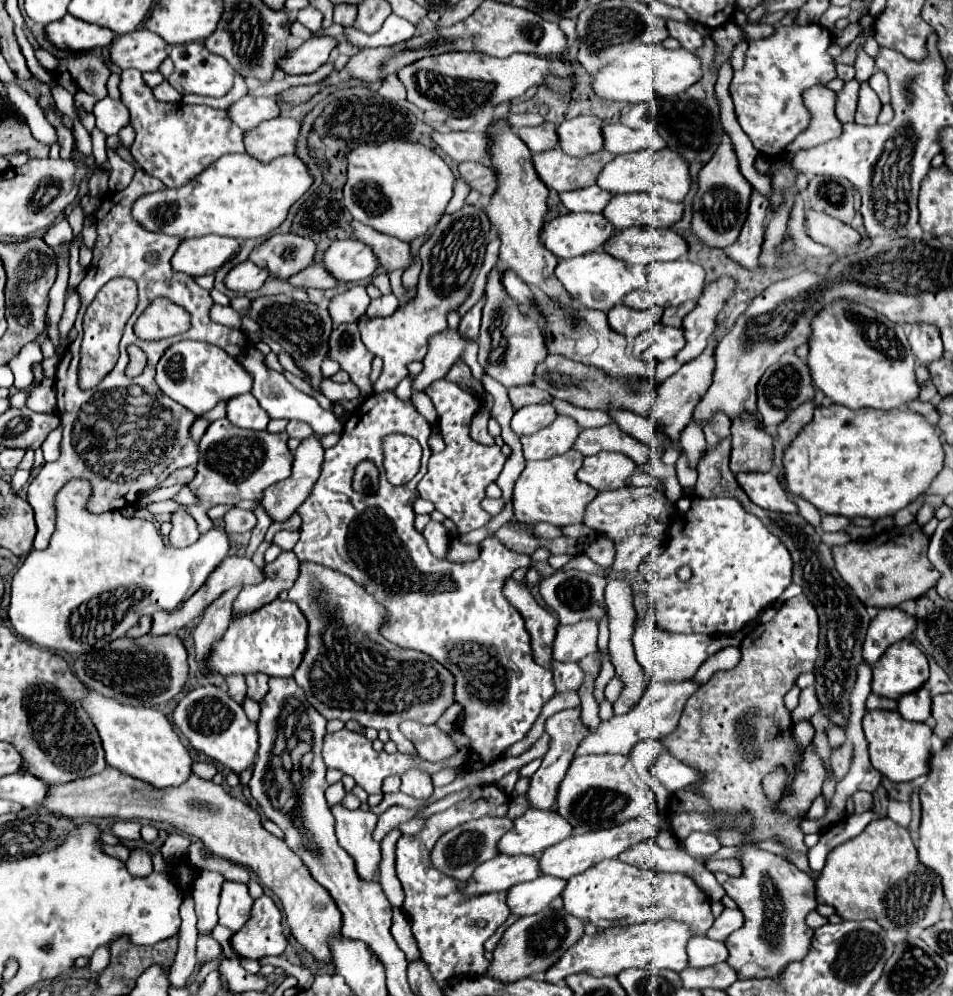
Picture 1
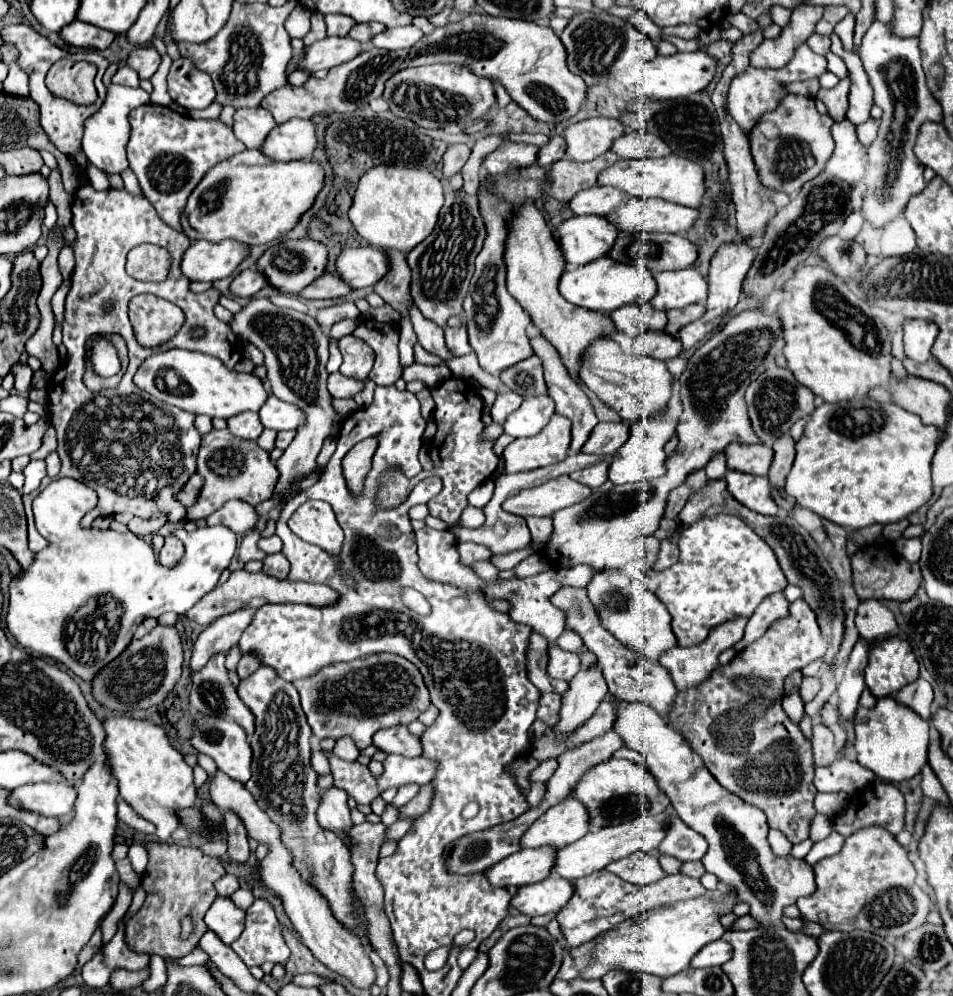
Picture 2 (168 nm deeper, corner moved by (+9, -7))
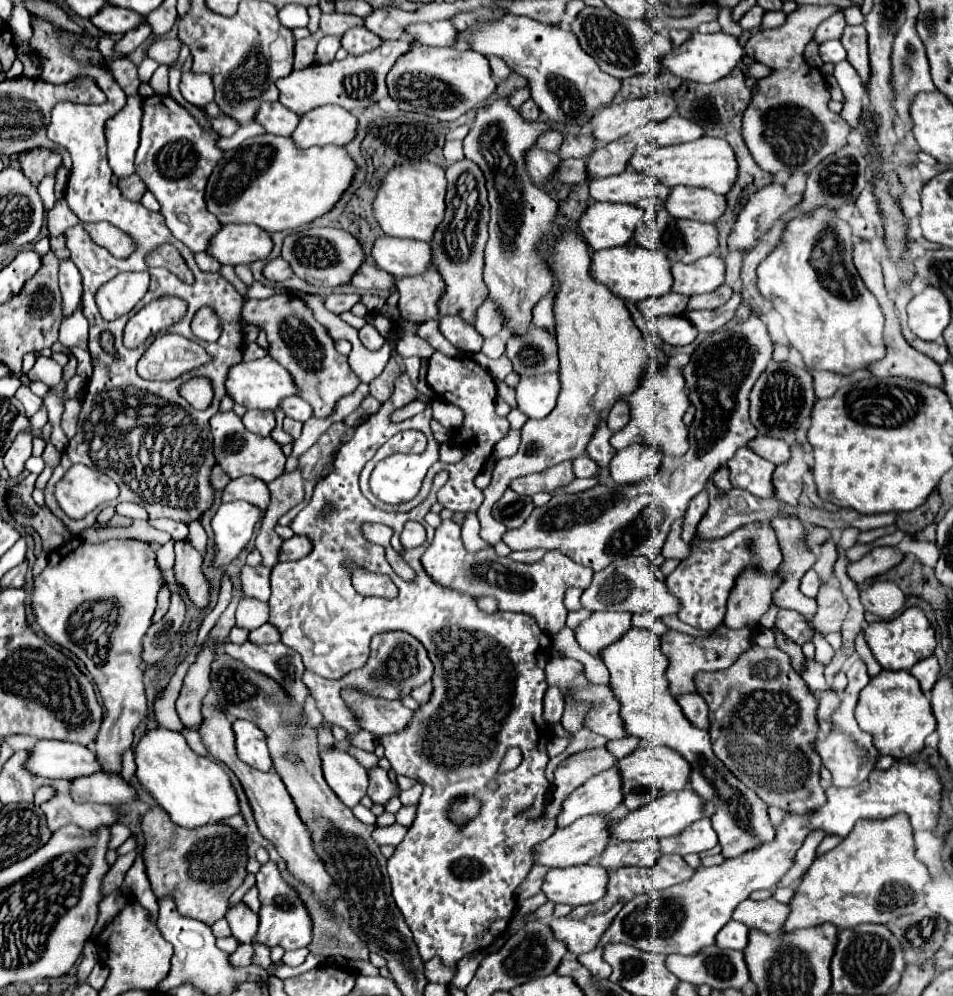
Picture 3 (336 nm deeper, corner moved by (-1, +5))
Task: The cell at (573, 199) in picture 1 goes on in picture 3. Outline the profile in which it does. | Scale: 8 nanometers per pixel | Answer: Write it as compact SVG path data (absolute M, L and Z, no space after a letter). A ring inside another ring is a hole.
M624 170L622 174L590 182L590 196L602 202L636 204L638 200L650 198L650 196L656 202L664 202L668 194L670 194L670 188L660 184L656 178L638 174L634 170Z

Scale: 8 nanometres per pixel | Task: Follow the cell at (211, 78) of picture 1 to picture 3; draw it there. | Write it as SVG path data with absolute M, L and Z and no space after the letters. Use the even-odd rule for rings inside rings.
M192 70L182 72L180 78L180 92L186 98L186 102L194 104L194 106L206 106L208 102L214 100L214 86L210 76L204 74L196 74Z

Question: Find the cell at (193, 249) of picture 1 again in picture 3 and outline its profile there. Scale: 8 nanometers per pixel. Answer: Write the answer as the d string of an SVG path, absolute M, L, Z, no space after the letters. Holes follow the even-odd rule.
M226 224L208 244L208 254L220 264L250 264L264 260L272 250L272 238L258 226Z

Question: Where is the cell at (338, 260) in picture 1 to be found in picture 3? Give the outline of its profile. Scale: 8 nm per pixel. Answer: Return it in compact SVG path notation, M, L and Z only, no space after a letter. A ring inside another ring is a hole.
M382 236L374 242L370 252L374 264L400 280L404 276L416 276L432 264L430 244L420 240L400 240Z

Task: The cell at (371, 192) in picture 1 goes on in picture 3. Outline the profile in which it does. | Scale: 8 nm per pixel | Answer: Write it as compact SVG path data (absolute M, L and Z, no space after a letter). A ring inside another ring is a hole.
M430 162L418 164L400 164L388 170L382 178L376 198L372 202L372 214L380 224L382 232L396 238L414 238L430 242L436 226L444 218L444 196L446 196L446 178L444 170Z

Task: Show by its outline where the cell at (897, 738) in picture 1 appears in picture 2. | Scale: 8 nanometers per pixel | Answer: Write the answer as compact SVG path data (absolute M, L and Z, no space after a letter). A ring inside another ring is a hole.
M892 696L878 698L874 708L860 706L854 718L854 730L854 748L858 754L858 762L886 782L902 782L916 776L928 760L928 722L906 704L896 702Z

